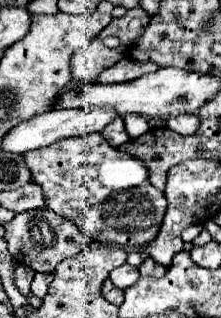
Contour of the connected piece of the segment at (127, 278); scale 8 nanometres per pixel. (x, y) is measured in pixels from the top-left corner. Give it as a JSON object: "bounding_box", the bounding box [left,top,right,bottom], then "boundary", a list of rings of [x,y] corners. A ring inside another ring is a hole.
{"bounding_box":[110,264,140,288],"boundary":[[[122,264],[122,266],[118,266],[118,268],[114,268],[112,272],[110,272],[110,280],[114,282],[114,286],[118,286],[118,288],[128,288],[128,286],[132,286],[136,280],[140,278],[140,272],[138,272],[138,268],[134,268],[134,266],[130,266],[130,264]]]}

